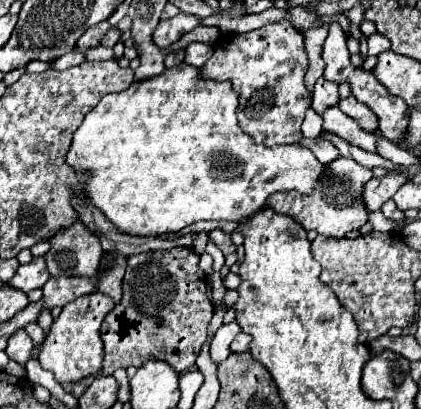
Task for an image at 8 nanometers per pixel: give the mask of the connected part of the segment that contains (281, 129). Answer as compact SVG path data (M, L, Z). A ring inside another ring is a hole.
M279 19L249 33L221 35L213 45L213 55L199 69L199 75L203 79L233 83L239 95L239 127L255 143L285 145L301 139L301 123L305 111L311 107L311 91L307 91L303 81L307 65L303 33L287 19Z

